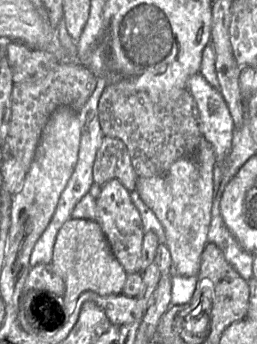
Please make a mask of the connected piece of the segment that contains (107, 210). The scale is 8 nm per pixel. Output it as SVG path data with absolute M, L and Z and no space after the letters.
M111 179L102 186L101 193L96 199L96 213L96 221L101 226L112 253L126 273L141 273L141 250L145 234L142 219L131 199L131 192L119 179Z

